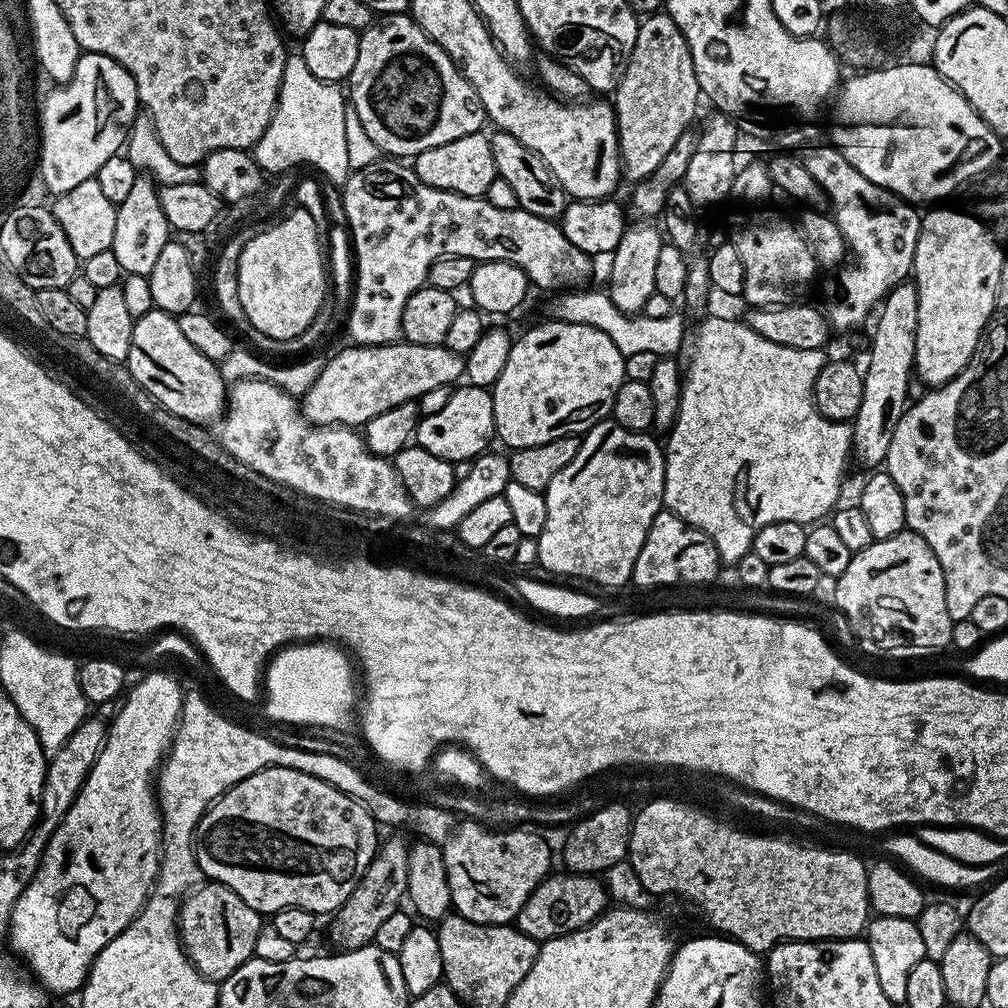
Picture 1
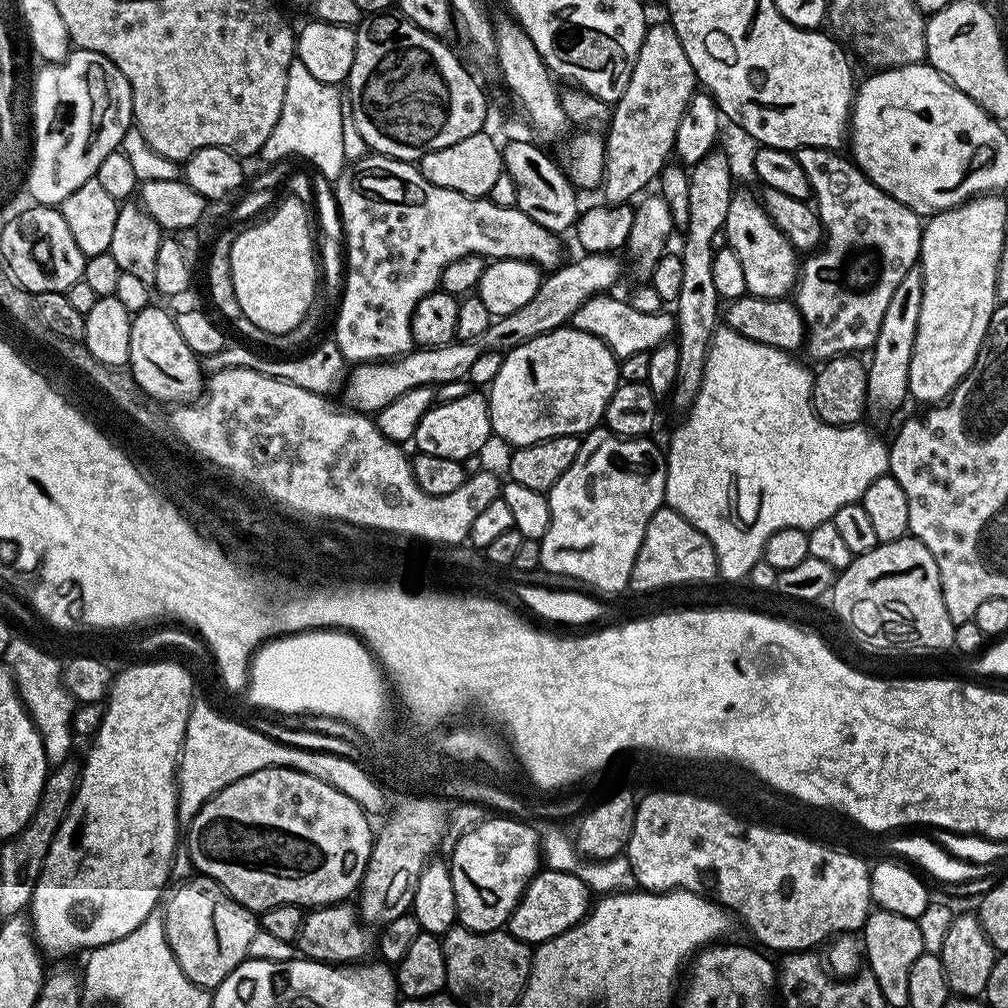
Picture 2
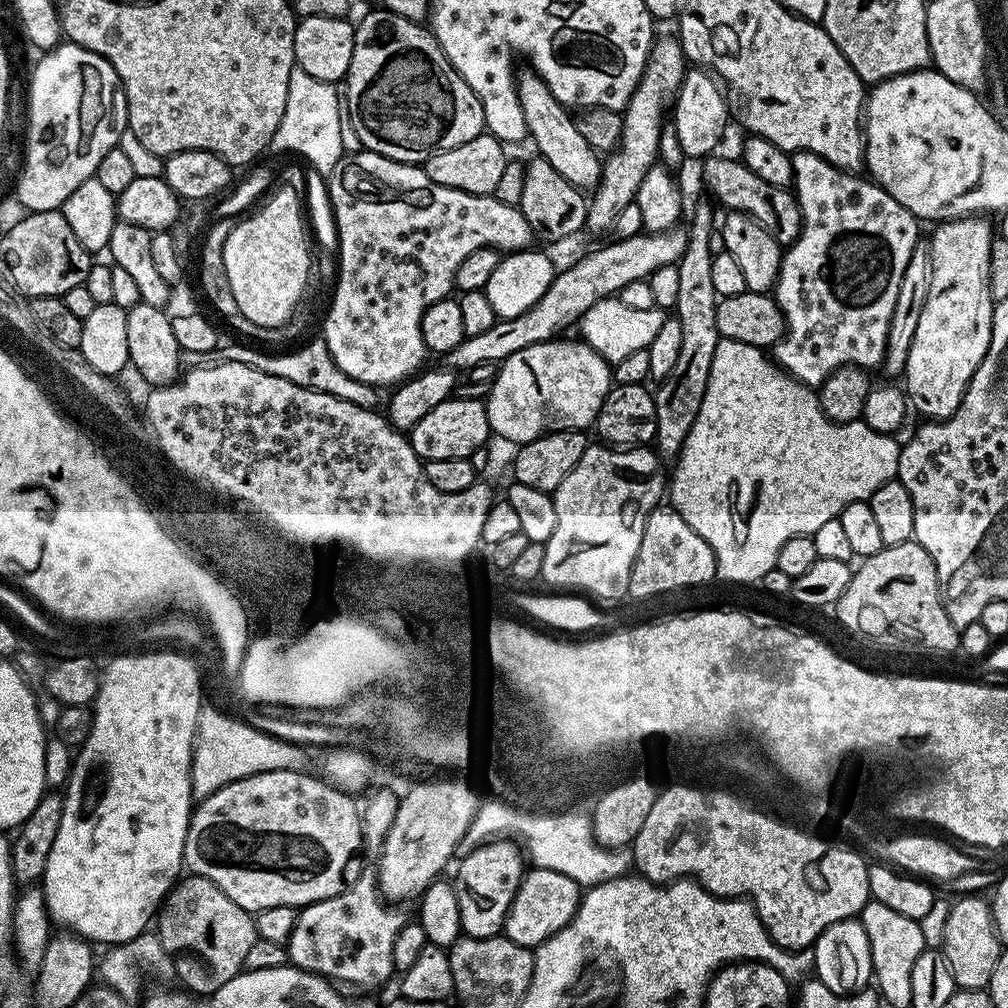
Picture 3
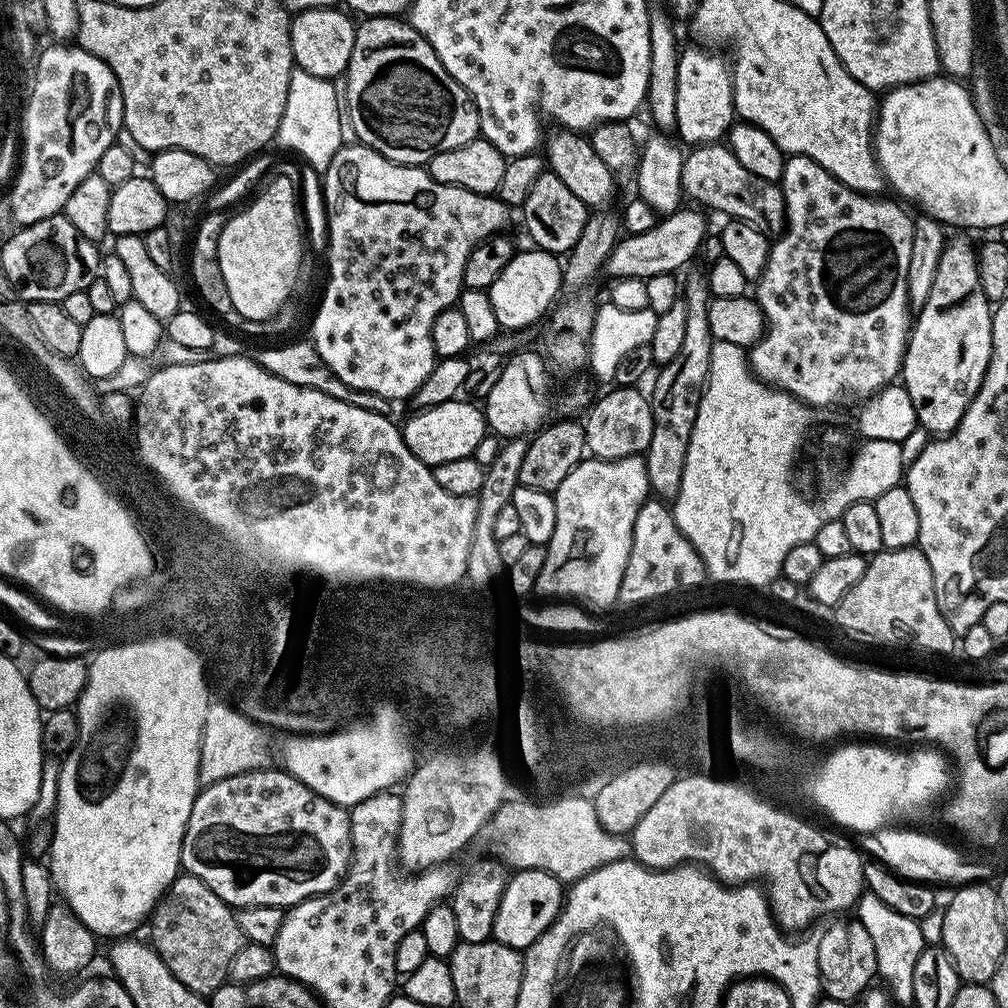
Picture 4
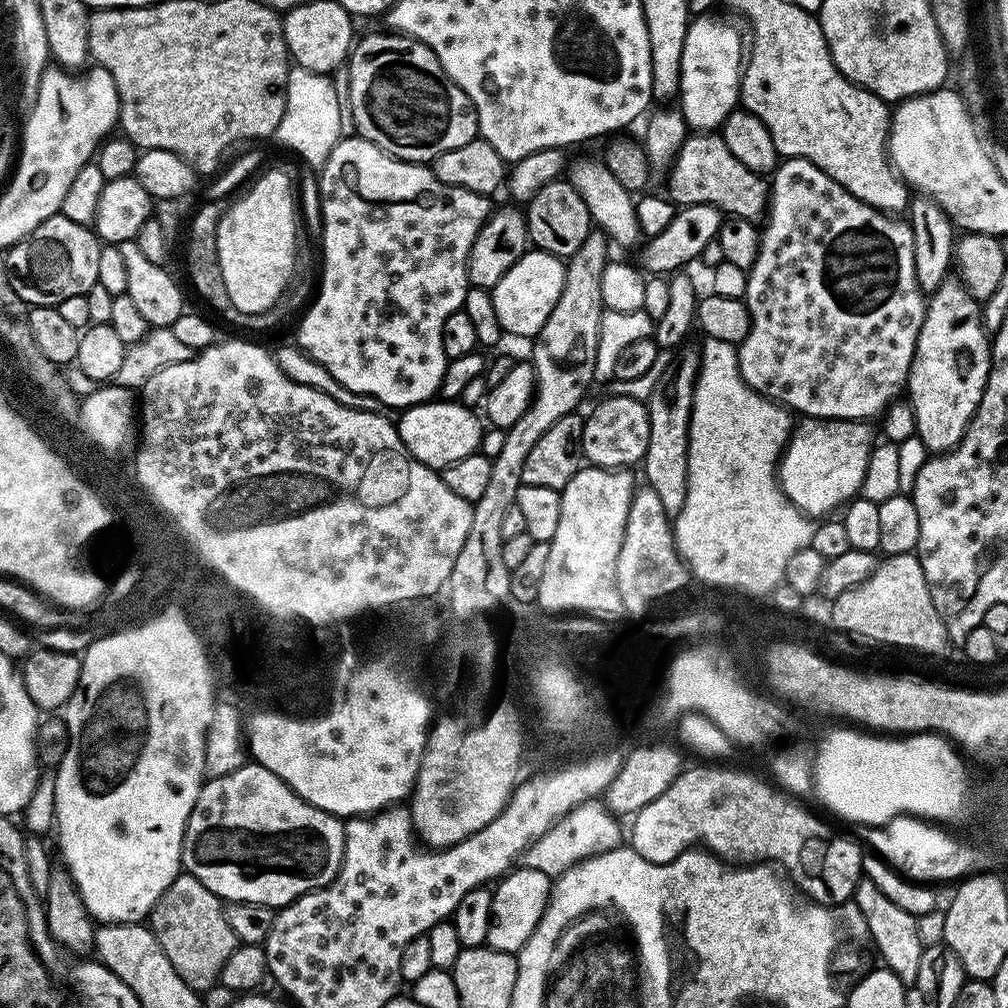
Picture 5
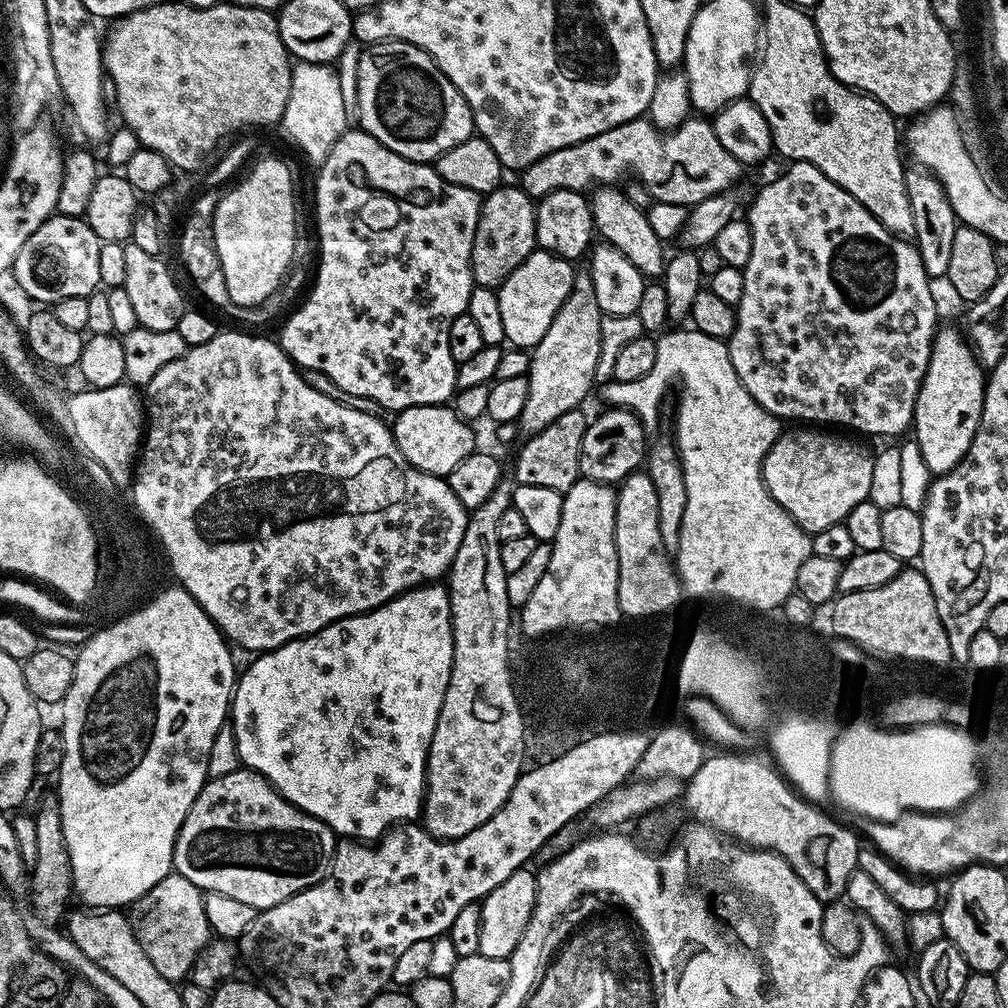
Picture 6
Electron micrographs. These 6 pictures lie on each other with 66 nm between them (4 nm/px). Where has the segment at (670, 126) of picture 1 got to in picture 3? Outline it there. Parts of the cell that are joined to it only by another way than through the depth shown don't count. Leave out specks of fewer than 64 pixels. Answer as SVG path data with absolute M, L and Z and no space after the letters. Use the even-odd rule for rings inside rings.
M657 35L652 41L651 50L648 51L648 61L642 78L630 102L622 110L624 125L618 150L607 153L600 169L600 182L588 200L588 213L584 223L587 231L604 232L611 224L613 227L619 221L622 210L626 210L626 206L634 203L642 186L642 178L646 178L650 169L657 167L660 135L666 126L666 117L680 93L685 71L686 61L679 39L675 35Z

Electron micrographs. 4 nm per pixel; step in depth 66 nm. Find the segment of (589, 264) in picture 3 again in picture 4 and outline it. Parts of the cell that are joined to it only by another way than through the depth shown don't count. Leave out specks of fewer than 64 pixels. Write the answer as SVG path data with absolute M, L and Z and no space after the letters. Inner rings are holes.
M681 206L675 212L669 212L663 218L657 219L656 225L646 230L646 234L628 234L617 240L606 265L607 275L610 274L609 277L612 278L638 278L645 281L654 274L679 273L679 268L686 267L694 258L696 260L701 255L703 240L709 236L710 227L707 218L703 216L705 213L695 207L692 208Z

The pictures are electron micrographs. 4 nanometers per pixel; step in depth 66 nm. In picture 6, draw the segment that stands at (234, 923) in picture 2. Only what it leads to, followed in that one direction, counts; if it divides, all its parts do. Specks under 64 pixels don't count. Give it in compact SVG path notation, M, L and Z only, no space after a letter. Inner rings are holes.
M176 871L168 873L158 886L154 886L148 891L146 905L148 909L144 912L144 928L142 924L142 936L148 946L148 951L156 957L156 965L162 970L162 974L173 978L188 976L192 972L192 967L200 960L200 955L208 948L208 943L214 940L214 933L210 922L206 916L206 906L204 905L204 892L190 878L182 878Z

